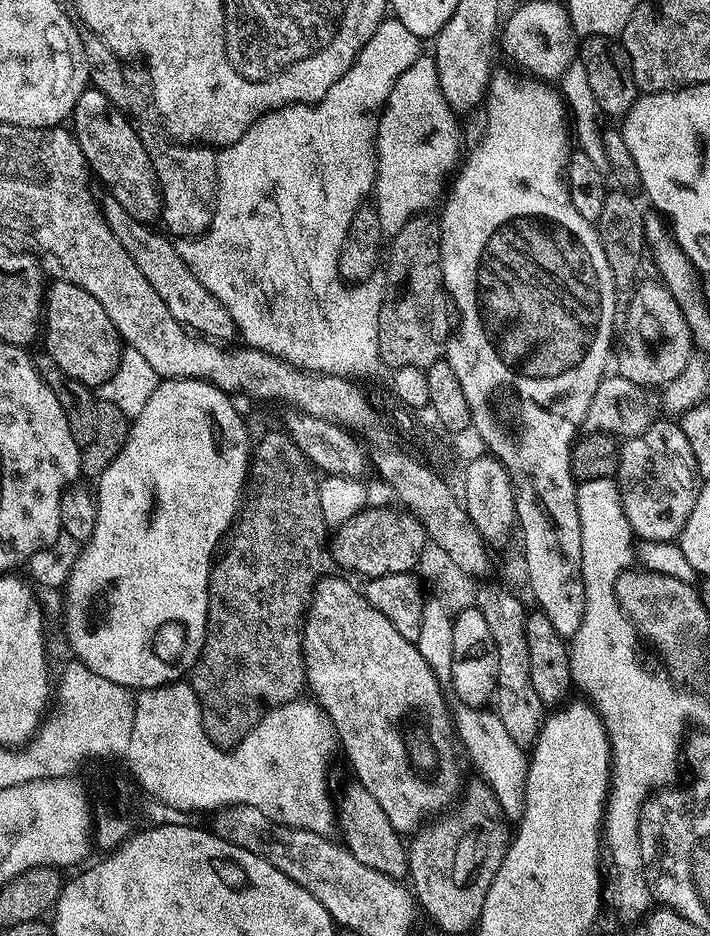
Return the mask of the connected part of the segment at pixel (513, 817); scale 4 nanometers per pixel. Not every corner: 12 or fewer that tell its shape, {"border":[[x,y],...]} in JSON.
{"border":[[491,707],[455,728],[505,817],[524,812],[529,753]]}

